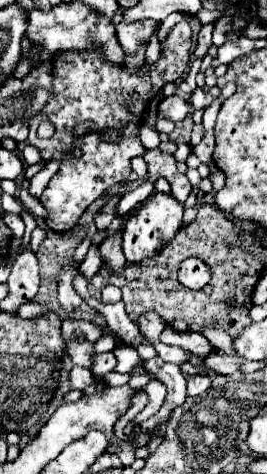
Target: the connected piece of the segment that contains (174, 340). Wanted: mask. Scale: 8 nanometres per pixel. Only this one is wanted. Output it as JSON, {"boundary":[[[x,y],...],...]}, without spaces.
{"boundary":[[[165,329],[163,335],[161,335],[163,343],[167,343],[169,346],[183,347],[187,349],[191,355],[199,357],[199,359],[205,359],[209,353],[211,353],[211,343],[199,335],[199,333],[179,333],[179,331],[173,331],[173,329]]]}

